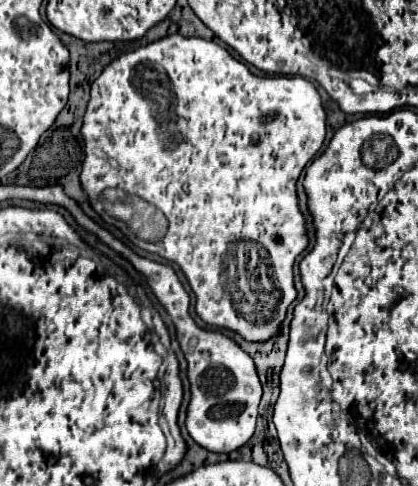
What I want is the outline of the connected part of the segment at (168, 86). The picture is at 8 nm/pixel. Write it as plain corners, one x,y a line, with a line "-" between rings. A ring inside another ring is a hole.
166,35
158,41
152,41
144,47
138,47
136,51
122,53
112,63
104,67
104,71
98,75
98,79
92,83
90,101
84,113
82,123
82,139
84,139
84,161
80,171
80,187
88,195
90,205
98,207
98,195
106,187
120,187
126,193
138,195
140,199
156,205
168,219
168,231
166,237
160,243
148,243
140,239
130,239
134,245
138,245
144,251
156,253
162,259
174,261
182,273
186,275
194,295
196,295
196,315
212,327
230,329
238,335
242,335
246,341
264,343
280,333
280,325
286,319
286,311
290,303
296,299
296,287
294,287
294,275
292,267
296,257
308,247
308,231
306,231
306,219
298,205
296,195
296,183
306,167
306,163
320,151
326,135
326,111
322,107
322,99
316,91
316,87
300,76
266,76
254,75
250,69
234,59
224,47
218,43
206,41
202,37
184,37
184,35
-
182,185
190,185
190,193
182,191

